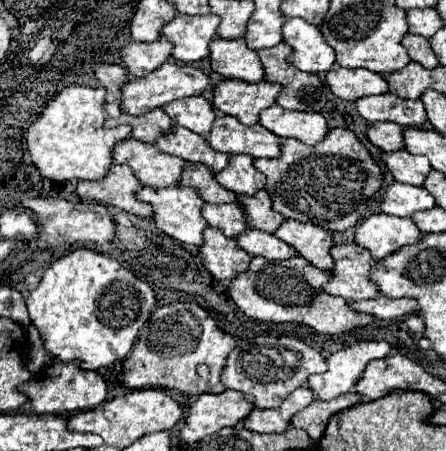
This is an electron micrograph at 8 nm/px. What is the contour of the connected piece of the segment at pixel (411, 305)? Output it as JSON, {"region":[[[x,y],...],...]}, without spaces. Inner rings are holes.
{"region":[[[377,295],[369,301],[349,303],[349,307],[359,313],[369,313],[377,319],[399,319],[411,315],[417,309],[417,303],[415,299],[387,299],[385,295]]]}

